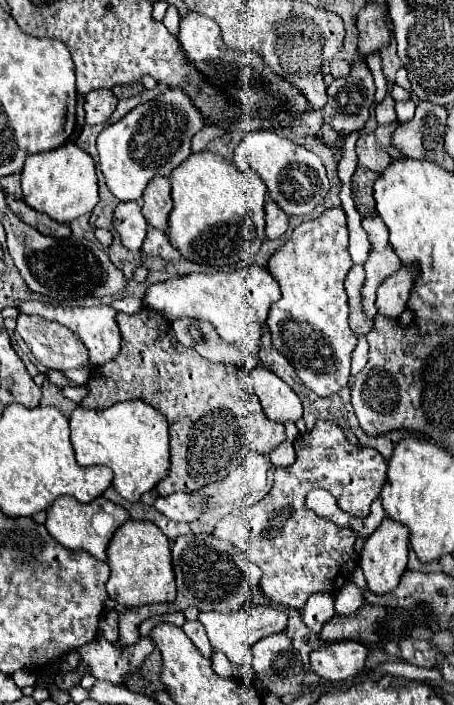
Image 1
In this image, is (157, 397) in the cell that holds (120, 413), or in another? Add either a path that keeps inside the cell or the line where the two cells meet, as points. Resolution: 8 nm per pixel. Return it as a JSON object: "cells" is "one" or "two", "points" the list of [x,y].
{"cells":"two","points":[[80,405],[90,409],[105,409],[128,401],[143,401],[150,404],[168,420],[170,452]]}

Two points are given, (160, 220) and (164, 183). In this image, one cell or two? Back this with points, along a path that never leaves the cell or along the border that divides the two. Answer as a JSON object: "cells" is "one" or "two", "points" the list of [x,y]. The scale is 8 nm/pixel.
{"cells":"one","points":[[168,201]]}

